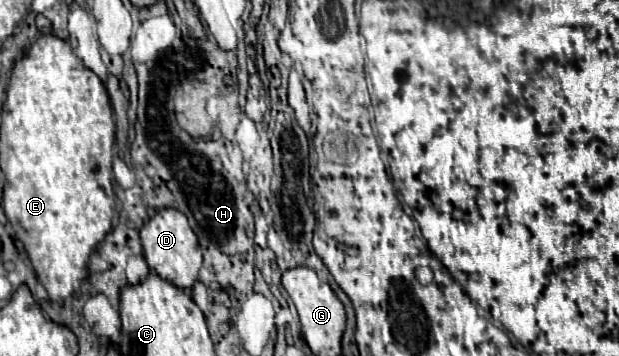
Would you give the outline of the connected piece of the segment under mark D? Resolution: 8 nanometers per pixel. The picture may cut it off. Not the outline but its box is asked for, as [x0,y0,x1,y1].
[141,208,201,288]

